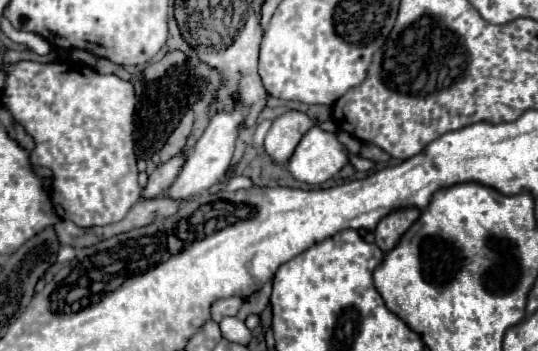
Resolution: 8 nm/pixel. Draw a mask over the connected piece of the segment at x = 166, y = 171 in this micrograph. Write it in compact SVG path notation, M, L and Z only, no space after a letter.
M180 152L174 158L170 158L168 162L160 164L148 178L148 186L144 188L144 198L160 196L174 182L174 178L182 170L184 162L186 162L186 152Z

